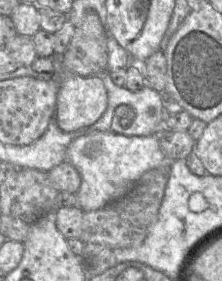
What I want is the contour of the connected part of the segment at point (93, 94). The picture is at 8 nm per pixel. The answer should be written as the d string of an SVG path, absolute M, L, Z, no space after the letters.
M63 74L57 96L55 120L64 132L75 132L94 124L106 111L107 89L101 75L81 77L76 74Z

